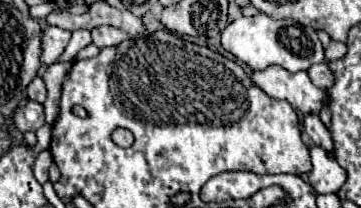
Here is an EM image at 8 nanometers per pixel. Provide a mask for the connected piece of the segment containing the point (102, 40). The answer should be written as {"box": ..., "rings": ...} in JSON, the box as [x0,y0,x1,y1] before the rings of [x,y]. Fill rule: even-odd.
{"box":[91,26,129,48],"rings":[[[95,26],[91,32],[93,32],[93,44],[99,46],[99,48],[117,46],[117,44],[121,44],[123,40],[129,38],[127,32],[123,32],[123,30],[119,30],[119,28],[113,28],[113,26]]]}

